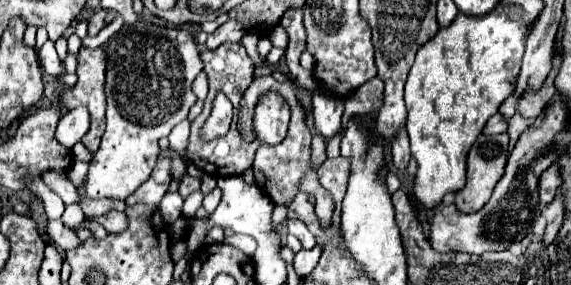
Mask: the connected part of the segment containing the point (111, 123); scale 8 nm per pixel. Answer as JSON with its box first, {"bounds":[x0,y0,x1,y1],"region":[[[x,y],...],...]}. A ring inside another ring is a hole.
{"bounds":[78,22,200,200],"region":[[[150,22],[122,26],[106,46],[106,132],[88,174],[78,192],[84,198],[126,200],[140,184],[144,184],[158,156],[158,140],[188,118],[196,102],[190,86],[200,74],[200,52],[194,36],[186,28],[162,28]]]}

